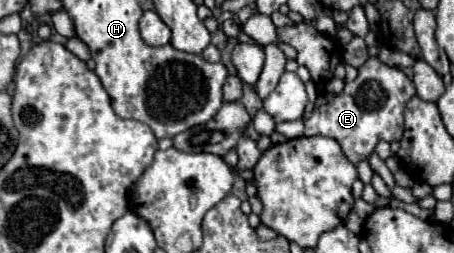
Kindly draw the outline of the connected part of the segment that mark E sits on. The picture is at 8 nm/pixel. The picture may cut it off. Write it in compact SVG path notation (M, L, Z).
M369 58L361 66L361 72L357 74L357 78L353 82L345 84L343 94L337 94L337 96L321 94L317 98L315 112L305 122L305 136L317 136L319 134L319 136L335 138L341 144L343 154L353 164L359 164L363 158L371 156L371 152L375 150L379 140L395 140L397 136L401 136L401 130L403 130L403 110L405 110L405 104L409 102L409 98L413 98L413 96L415 96L415 86L399 68L387 66L379 58Z

